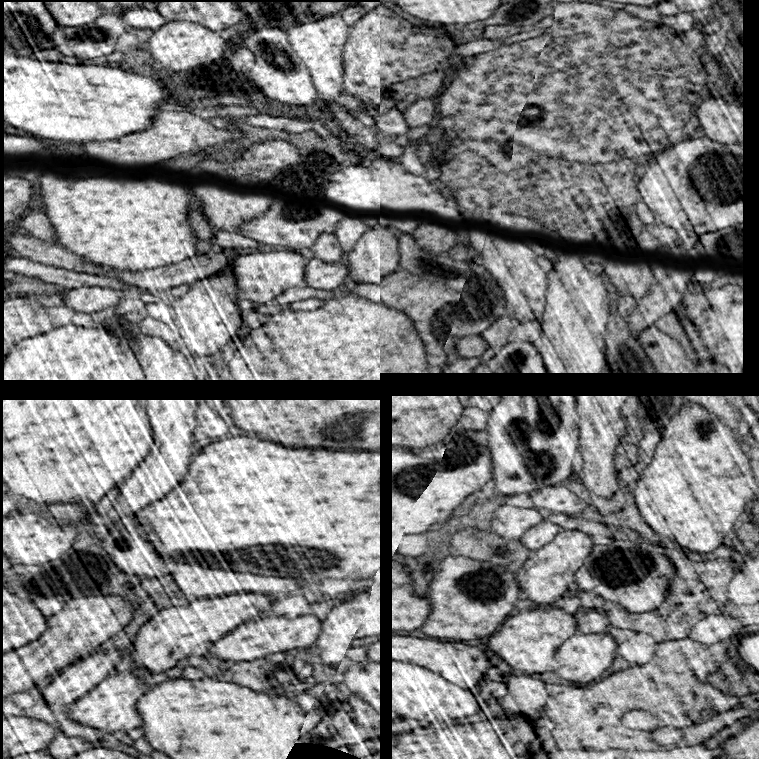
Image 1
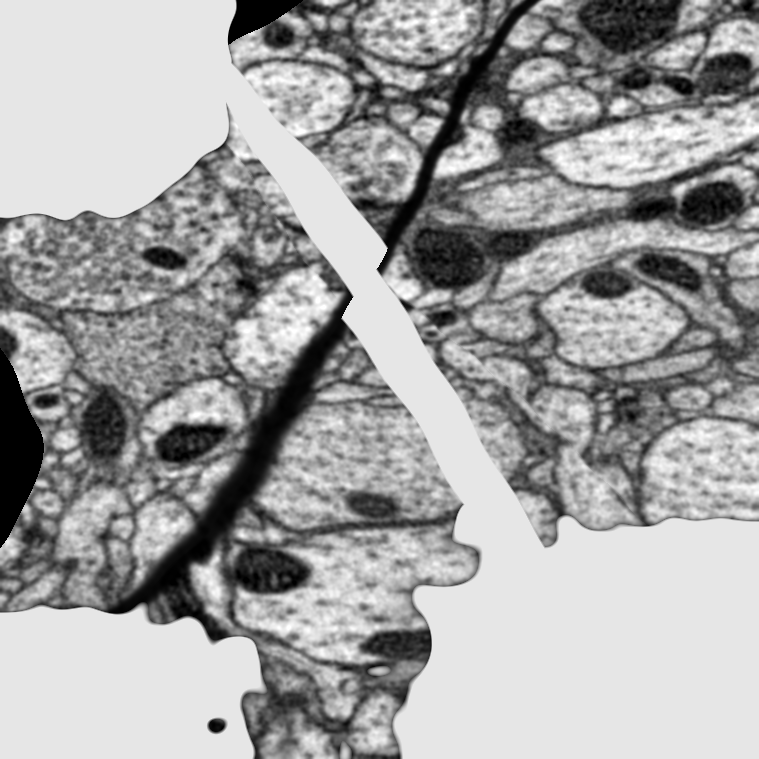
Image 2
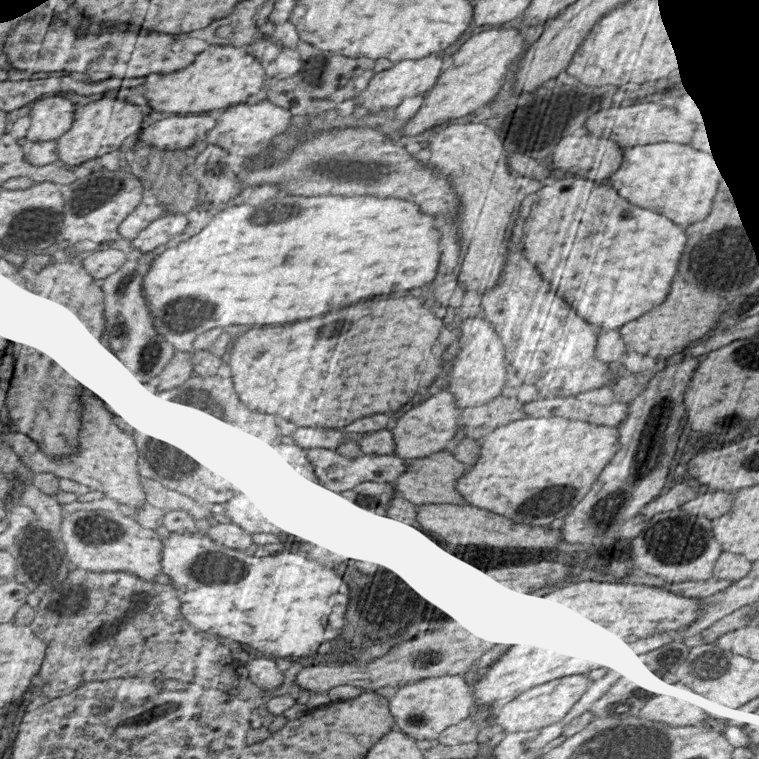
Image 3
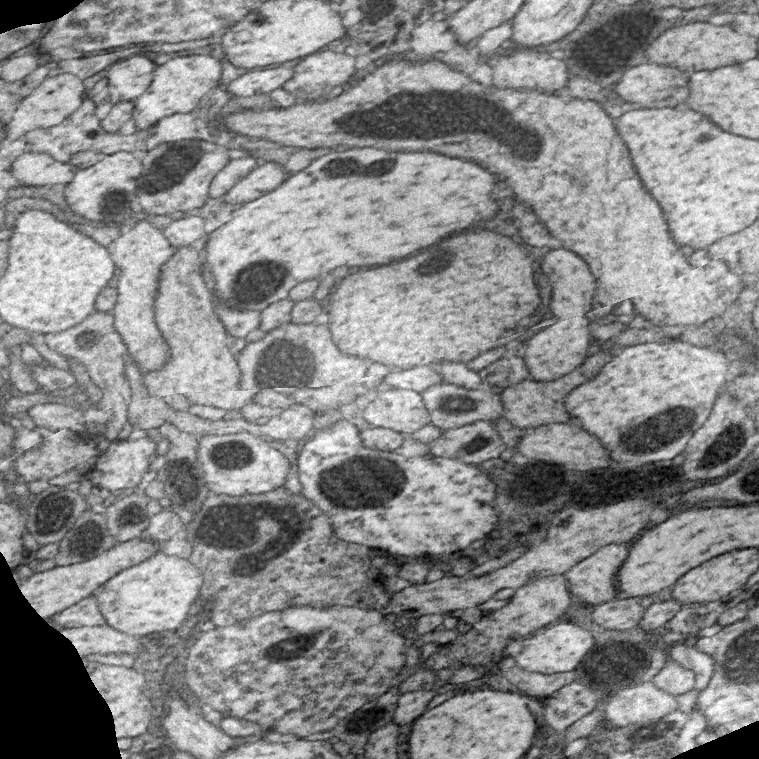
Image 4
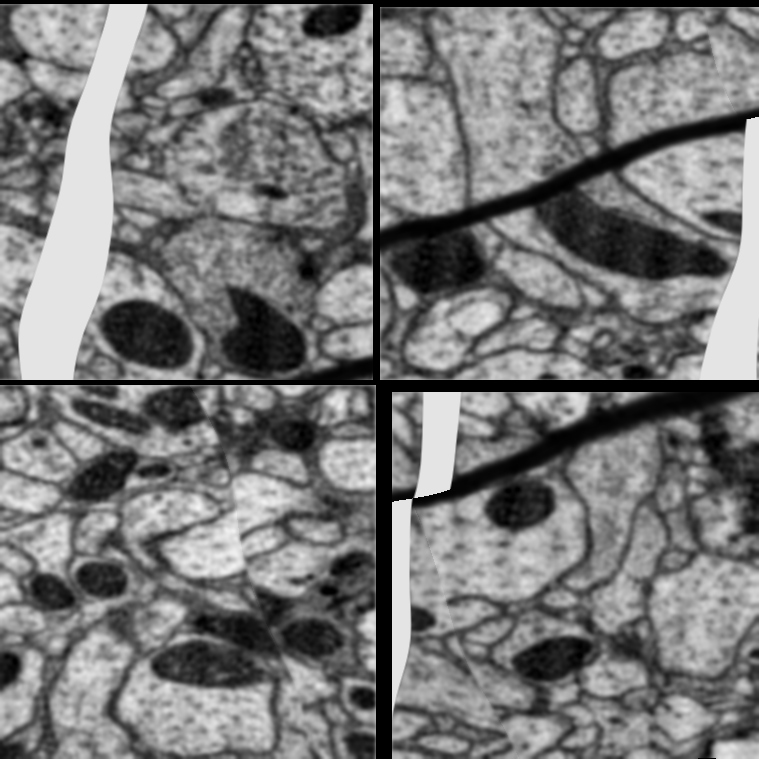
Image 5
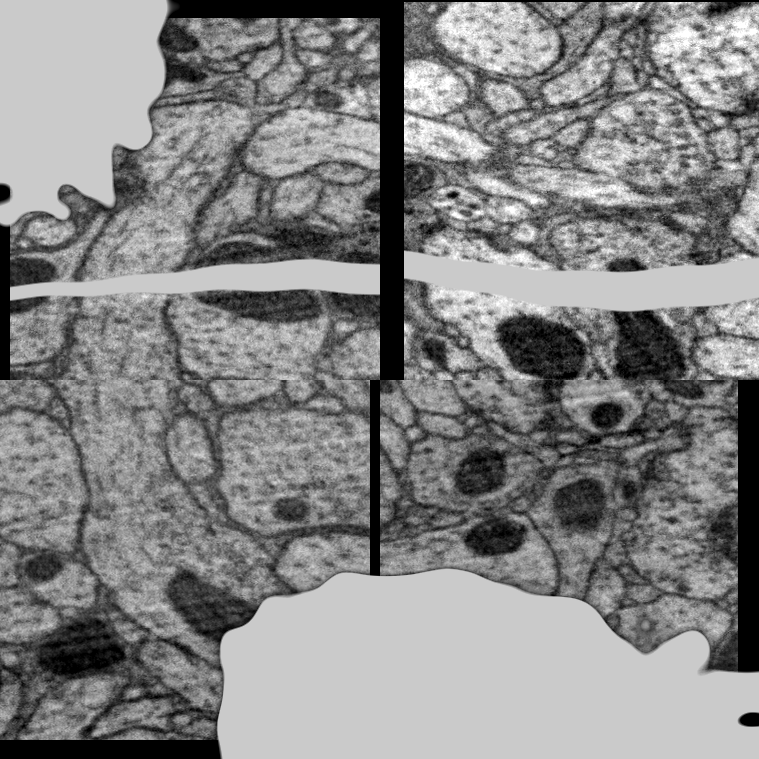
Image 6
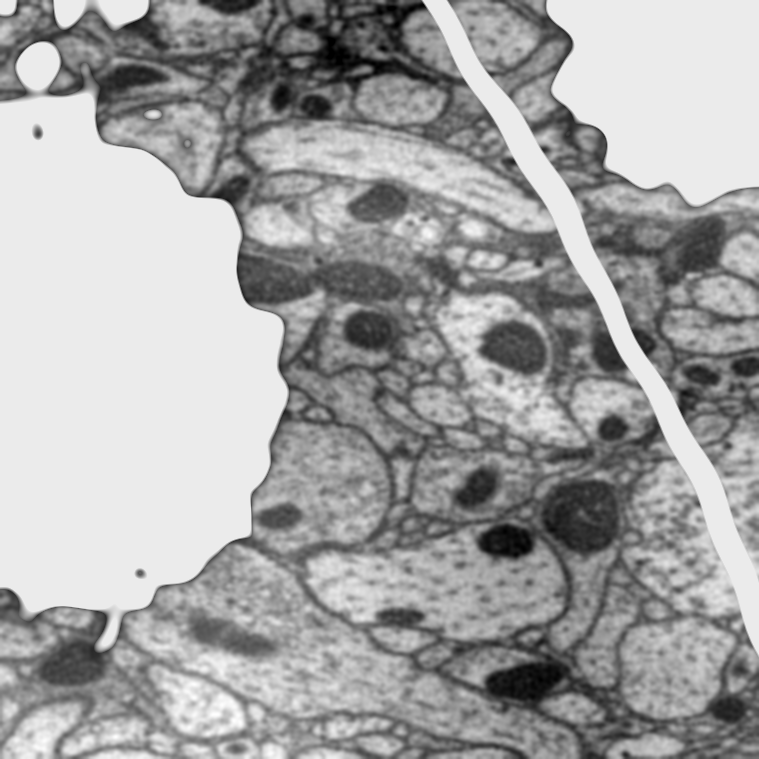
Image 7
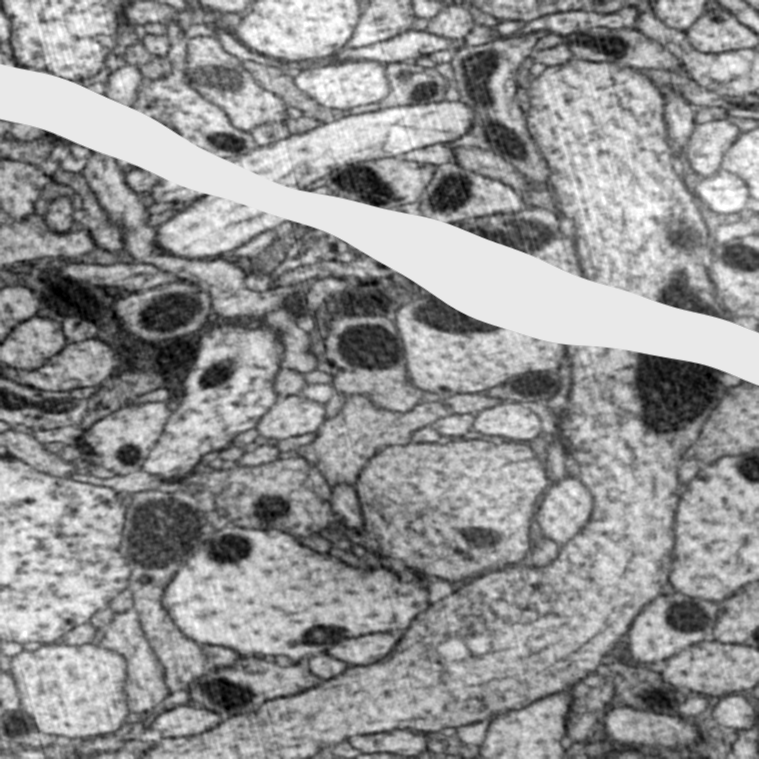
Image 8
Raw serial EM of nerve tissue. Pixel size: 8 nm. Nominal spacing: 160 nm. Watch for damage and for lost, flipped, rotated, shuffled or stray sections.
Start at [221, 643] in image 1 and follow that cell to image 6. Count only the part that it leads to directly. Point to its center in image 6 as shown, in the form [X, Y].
[153, 712]

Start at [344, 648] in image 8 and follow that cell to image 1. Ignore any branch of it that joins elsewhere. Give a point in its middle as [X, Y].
[510, 522]

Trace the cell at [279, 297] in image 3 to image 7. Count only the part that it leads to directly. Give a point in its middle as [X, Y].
[483, 583]

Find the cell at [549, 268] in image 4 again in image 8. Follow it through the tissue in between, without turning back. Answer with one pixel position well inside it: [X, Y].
[566, 508]

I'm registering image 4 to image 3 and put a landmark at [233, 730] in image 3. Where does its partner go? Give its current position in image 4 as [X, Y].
[396, 649]

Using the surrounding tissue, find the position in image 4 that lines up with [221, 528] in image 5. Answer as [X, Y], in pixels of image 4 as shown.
[665, 566]

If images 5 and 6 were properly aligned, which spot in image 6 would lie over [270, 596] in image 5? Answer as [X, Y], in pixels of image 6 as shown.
[316, 224]

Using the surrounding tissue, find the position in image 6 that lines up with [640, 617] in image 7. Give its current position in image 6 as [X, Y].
[629, 612]

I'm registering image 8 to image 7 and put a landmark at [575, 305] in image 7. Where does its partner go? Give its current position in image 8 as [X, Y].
[166, 322]

